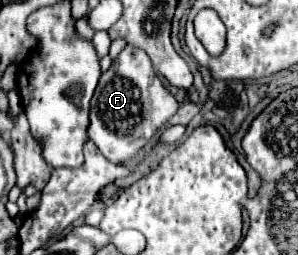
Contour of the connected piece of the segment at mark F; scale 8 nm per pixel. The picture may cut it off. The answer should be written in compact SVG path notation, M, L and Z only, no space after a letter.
M126 45L110 69L102 73L94 91L88 129L90 141L94 141L100 153L112 163L126 163L174 113L176 99L158 79L148 55L134 45Z

